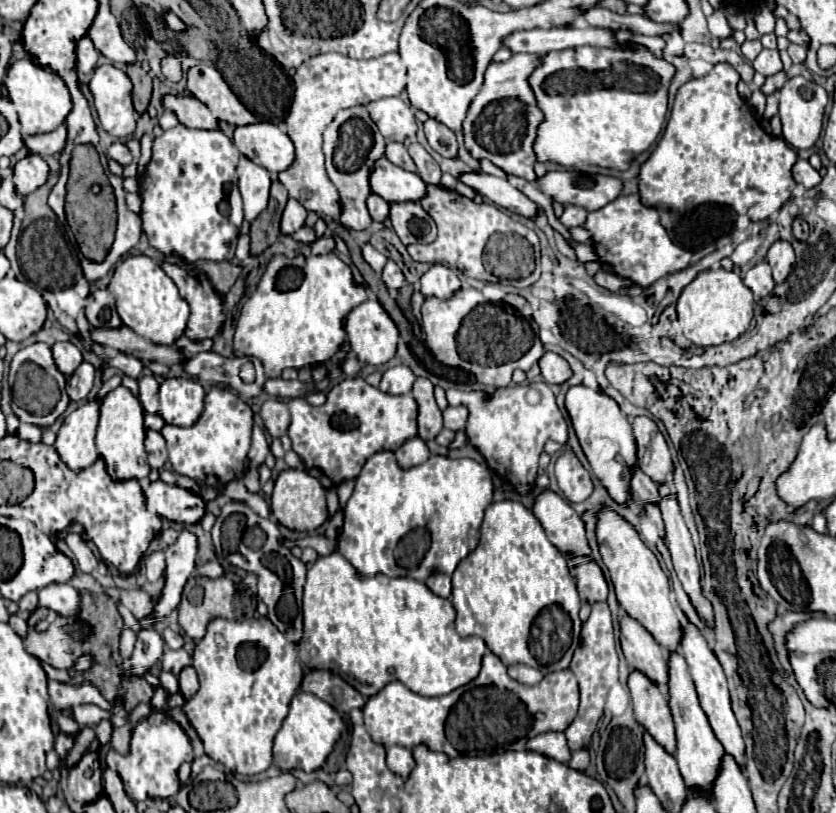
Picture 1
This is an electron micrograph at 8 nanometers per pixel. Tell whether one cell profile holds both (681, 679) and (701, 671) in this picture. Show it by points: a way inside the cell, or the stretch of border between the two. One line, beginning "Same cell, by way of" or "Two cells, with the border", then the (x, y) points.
Two cells, with the border (678, 651), (687, 661), (701, 708), (705, 711), (711, 728), (713, 728), (713, 732), (717, 736), (717, 740), (721, 742), (724, 748)

